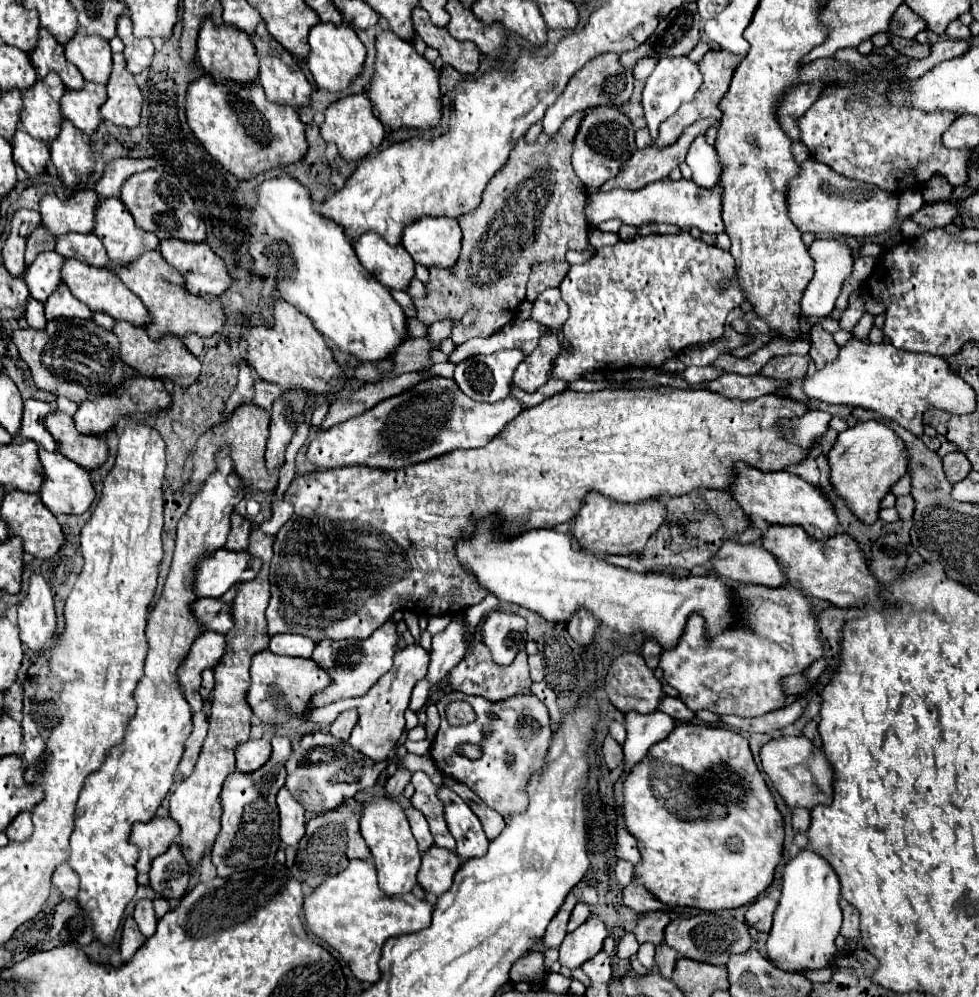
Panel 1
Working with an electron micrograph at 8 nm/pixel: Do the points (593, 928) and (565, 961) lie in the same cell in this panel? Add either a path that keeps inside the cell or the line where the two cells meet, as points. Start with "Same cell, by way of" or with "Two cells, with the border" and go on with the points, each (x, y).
Same cell, by way of (581, 948)

